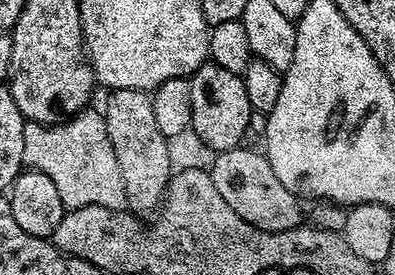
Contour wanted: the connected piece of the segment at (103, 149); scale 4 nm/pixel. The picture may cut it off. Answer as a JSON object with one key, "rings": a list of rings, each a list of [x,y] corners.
{"rings":[[[85,107],[59,123],[25,124],[24,160],[54,179],[54,187],[58,187],[58,195],[62,195],[65,210],[82,205],[120,207],[125,204],[123,181],[114,147],[107,137],[106,123],[92,107]]]}

